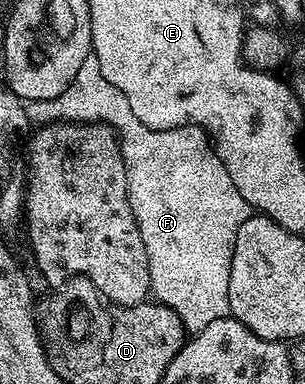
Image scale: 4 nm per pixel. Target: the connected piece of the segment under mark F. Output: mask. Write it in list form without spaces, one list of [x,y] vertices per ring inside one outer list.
[[[94,55],[87,56],[64,93],[49,100],[30,101],[26,104],[32,124],[57,122],[103,123],[115,130],[119,151],[127,176],[129,202],[135,216],[140,237],[148,252],[150,296],[158,304],[167,305],[181,319],[184,330],[194,335],[209,327],[213,319],[221,319],[231,312],[229,307],[229,271],[237,231],[245,219],[252,216],[250,205],[241,199],[241,191],[233,187],[229,171],[215,155],[215,150],[204,130],[198,125],[182,125],[176,129],[150,129],[129,111],[129,99],[101,75],[101,67]]]

